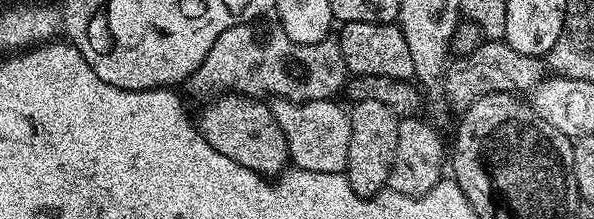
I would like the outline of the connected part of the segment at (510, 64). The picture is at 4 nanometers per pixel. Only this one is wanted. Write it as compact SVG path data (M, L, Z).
M483 41L475 51L467 57L457 58L447 68L442 88L444 87L444 95L449 103L457 107L457 112L462 113L472 104L473 99L492 95L496 91L530 93L545 78L546 63L543 58L518 53L518 49L510 49L510 45L503 41Z

